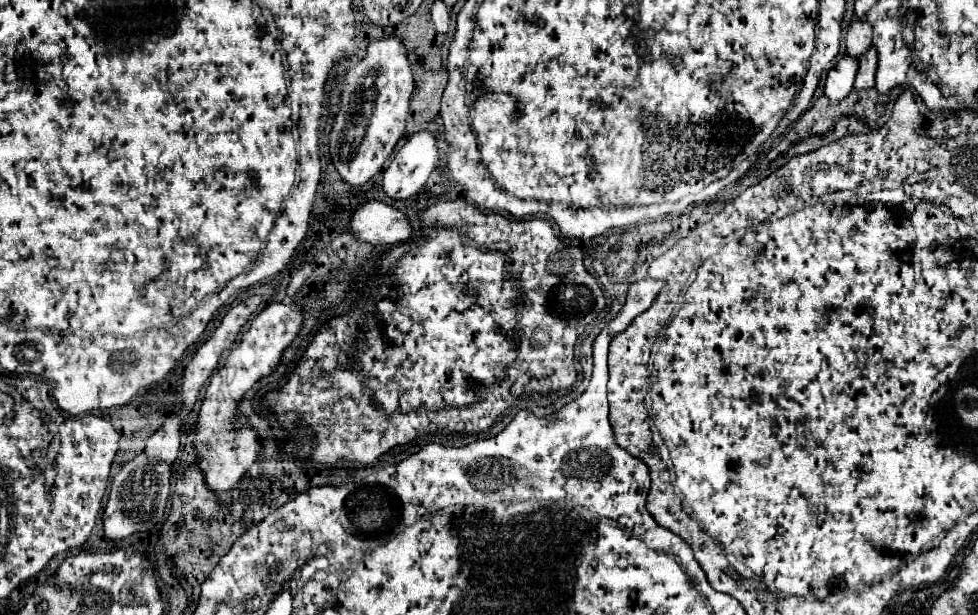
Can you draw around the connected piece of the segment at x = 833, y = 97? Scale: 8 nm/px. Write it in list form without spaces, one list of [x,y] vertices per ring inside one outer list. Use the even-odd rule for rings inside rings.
[[[843,57],[829,73],[825,79],[825,97],[831,103],[843,101],[851,91],[853,91],[853,79],[857,75],[857,59],[851,57]]]

